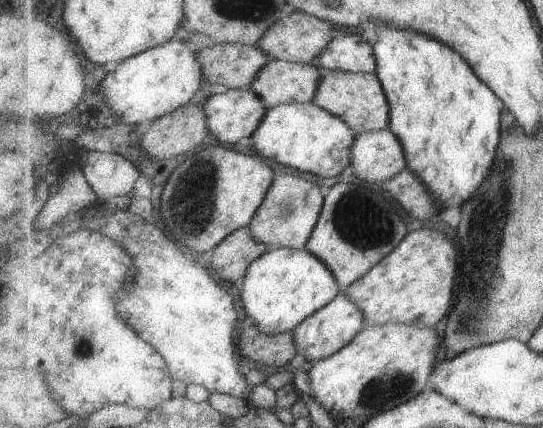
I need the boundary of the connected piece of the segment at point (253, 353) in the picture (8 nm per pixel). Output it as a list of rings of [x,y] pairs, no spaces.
[[[257,324],[241,332],[240,352],[259,364],[266,366],[285,366],[297,356],[295,330],[281,334],[267,334]]]

